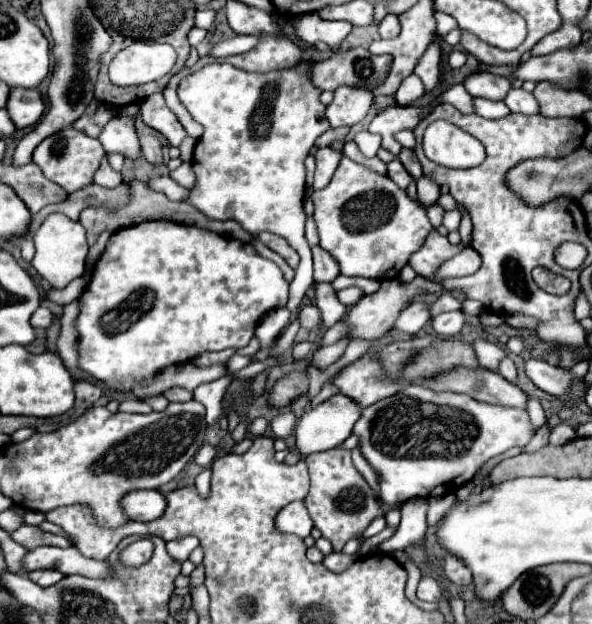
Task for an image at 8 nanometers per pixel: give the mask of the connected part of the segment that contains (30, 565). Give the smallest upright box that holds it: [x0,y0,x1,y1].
[21,547,109,577]

